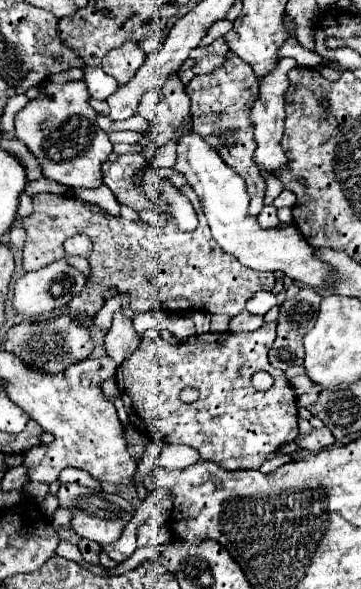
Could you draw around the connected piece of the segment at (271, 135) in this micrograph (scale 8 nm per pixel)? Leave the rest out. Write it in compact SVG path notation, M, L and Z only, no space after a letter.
M280 59L278 65L264 77L258 79L258 99L252 103L250 109L250 121L254 125L254 141L256 141L256 151L254 151L254 161L258 165L262 165L268 173L272 173L274 169L282 167L286 163L286 155L282 151L280 139L282 139L282 131L284 131L284 95L290 87L288 83L288 71L296 67L294 59Z

